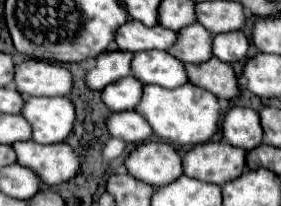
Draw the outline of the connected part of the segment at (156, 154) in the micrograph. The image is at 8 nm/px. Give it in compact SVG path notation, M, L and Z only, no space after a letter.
M143 142L125 158L125 168L137 180L163 186L183 174L177 150L167 142Z

